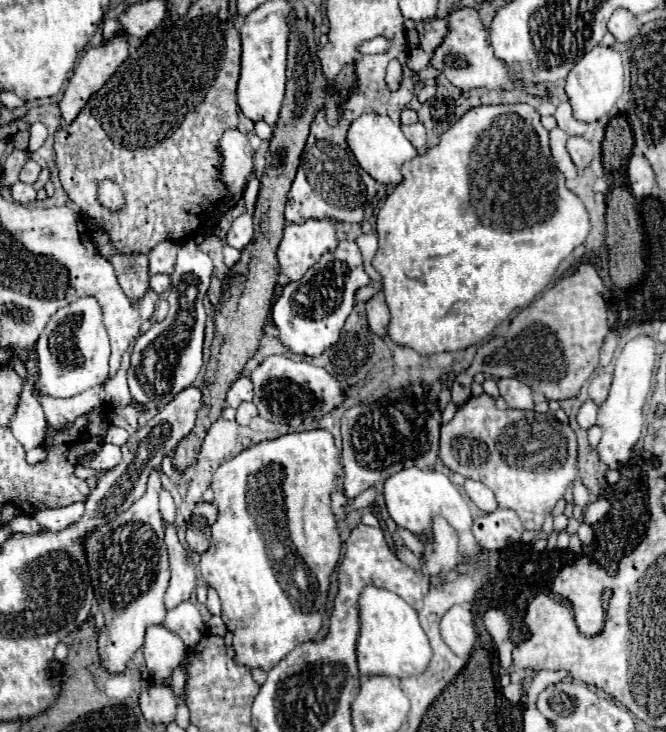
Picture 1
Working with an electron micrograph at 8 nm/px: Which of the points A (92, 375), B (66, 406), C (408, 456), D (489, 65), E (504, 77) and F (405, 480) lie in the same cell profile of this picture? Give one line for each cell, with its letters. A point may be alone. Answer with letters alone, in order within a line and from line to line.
A
B
C
D E
F

